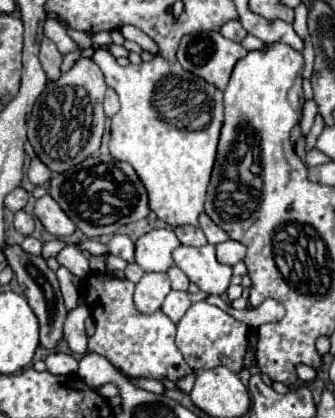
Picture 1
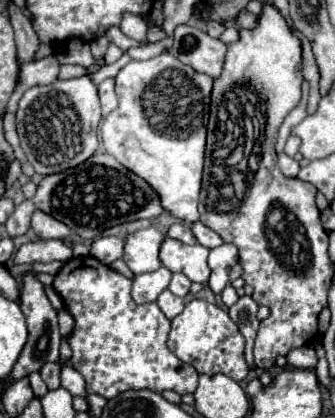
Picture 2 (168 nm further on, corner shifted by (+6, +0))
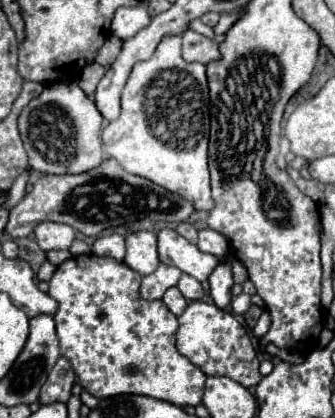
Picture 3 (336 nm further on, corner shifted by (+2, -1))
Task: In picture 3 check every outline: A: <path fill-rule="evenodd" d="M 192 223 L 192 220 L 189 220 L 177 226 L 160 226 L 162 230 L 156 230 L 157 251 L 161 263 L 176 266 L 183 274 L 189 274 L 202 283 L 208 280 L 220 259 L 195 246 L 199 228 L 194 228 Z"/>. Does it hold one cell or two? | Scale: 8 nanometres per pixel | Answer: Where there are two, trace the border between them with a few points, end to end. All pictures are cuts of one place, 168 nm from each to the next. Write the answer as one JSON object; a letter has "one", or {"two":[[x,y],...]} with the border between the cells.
{"A":{"two":[[175,226],[174,228],[194,245]]}}

